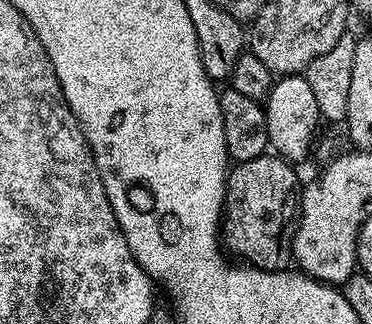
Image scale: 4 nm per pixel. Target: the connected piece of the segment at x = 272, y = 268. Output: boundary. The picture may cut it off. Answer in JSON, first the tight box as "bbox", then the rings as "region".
{"bbox":[223,154,302,272],"region":[[[276,154],[251,158],[251,162],[234,163],[225,186],[225,211],[223,213],[223,236],[228,247],[238,252],[242,261],[252,267],[265,268],[268,272],[280,272],[290,267],[293,260],[293,235],[301,210],[302,185],[297,185],[297,172],[292,163]]]}

